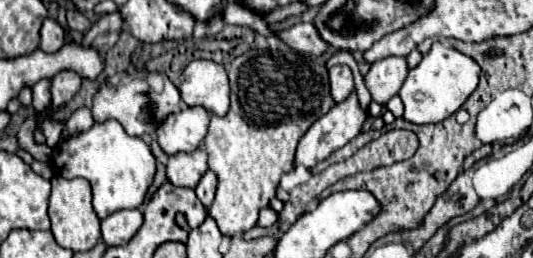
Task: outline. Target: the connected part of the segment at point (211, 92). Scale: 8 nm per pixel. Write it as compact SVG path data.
M193 60L181 74L179 90L187 106L203 106L215 116L223 116L229 110L227 72L211 60Z

